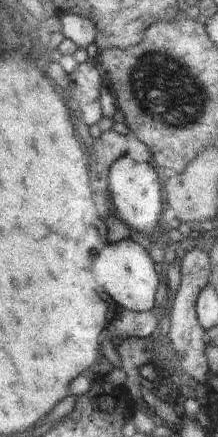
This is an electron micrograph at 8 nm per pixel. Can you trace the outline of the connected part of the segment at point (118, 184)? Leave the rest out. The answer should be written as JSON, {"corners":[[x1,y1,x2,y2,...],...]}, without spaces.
{"corners":[[126,154,116,159,109,167,109,195,115,208,115,216,122,220,136,233,142,233,142,238,148,237,158,229,167,217,163,203,163,189,158,180,158,174,148,162,136,162]]}

